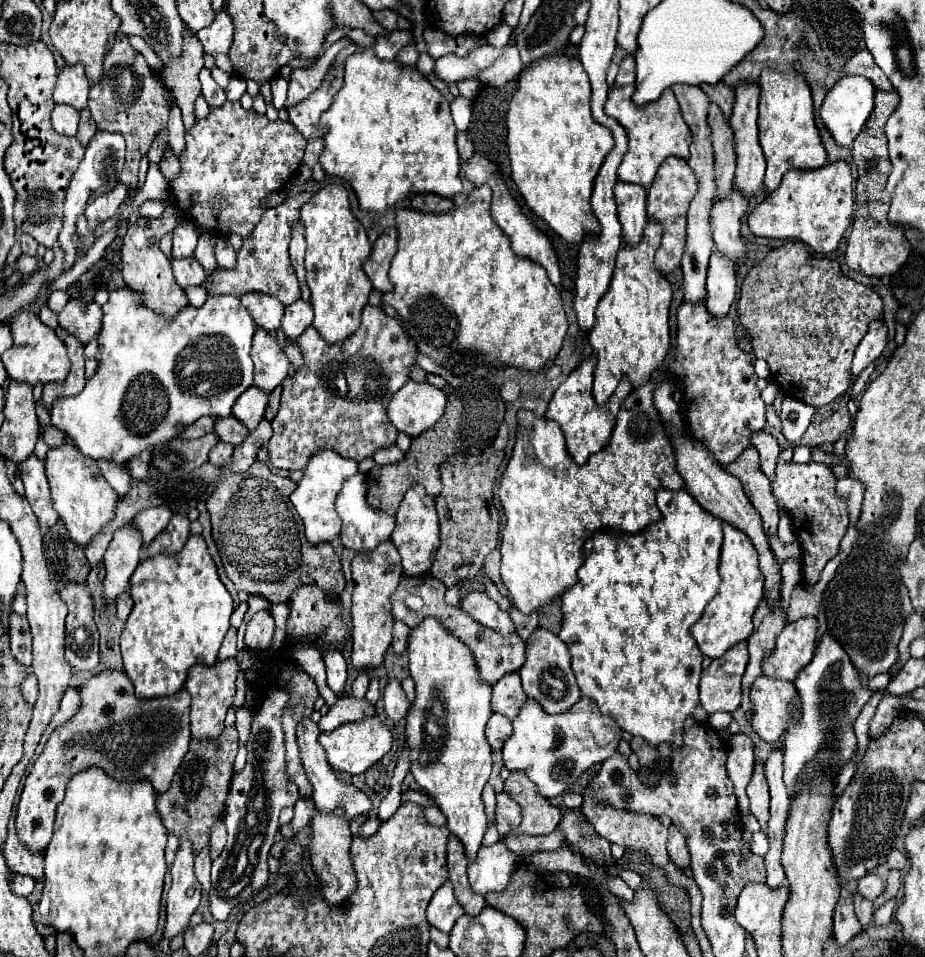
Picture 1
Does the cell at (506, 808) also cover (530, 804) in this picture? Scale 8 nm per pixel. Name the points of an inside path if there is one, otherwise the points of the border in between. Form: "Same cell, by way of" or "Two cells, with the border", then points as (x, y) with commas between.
Two cells, with the border (505, 790), (505, 793), (520, 805), (521, 814), (519, 826), (515, 827), (508, 836)

